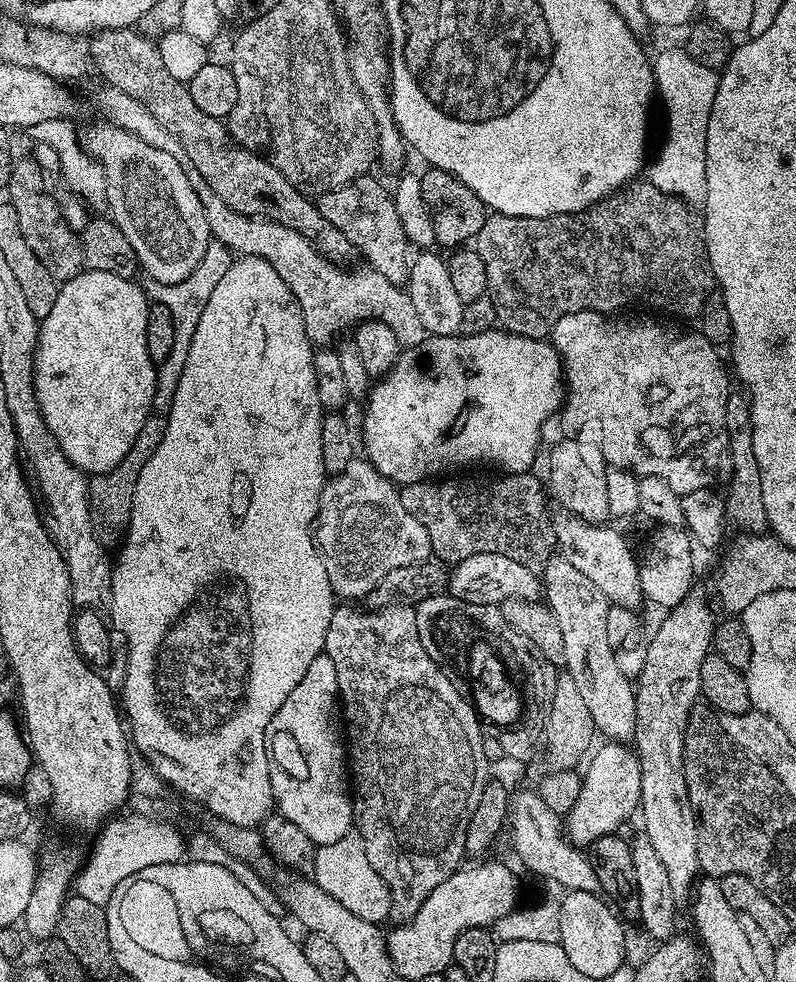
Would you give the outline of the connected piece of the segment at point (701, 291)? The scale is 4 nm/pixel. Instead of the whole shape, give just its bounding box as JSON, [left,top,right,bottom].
[474,178,714,340]

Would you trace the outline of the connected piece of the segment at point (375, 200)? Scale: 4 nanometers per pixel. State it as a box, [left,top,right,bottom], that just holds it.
[316,174,410,286]

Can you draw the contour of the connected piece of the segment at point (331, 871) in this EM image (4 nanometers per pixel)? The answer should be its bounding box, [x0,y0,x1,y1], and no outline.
[310,830,392,925]

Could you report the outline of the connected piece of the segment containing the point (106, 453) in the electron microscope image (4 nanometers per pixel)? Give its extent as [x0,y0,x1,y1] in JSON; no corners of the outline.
[34,272,157,477]

